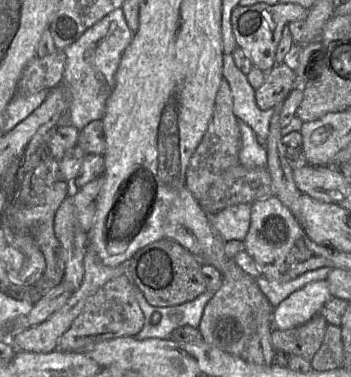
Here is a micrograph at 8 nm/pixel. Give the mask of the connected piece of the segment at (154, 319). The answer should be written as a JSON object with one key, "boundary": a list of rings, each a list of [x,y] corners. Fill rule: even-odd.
{"boundary":[[[135,286],[135,296],[145,317],[144,327],[135,337],[139,340],[170,339],[178,327],[189,325],[199,329],[204,309],[214,295],[214,292],[206,291],[181,305],[155,307],[147,302],[141,290]]]}

